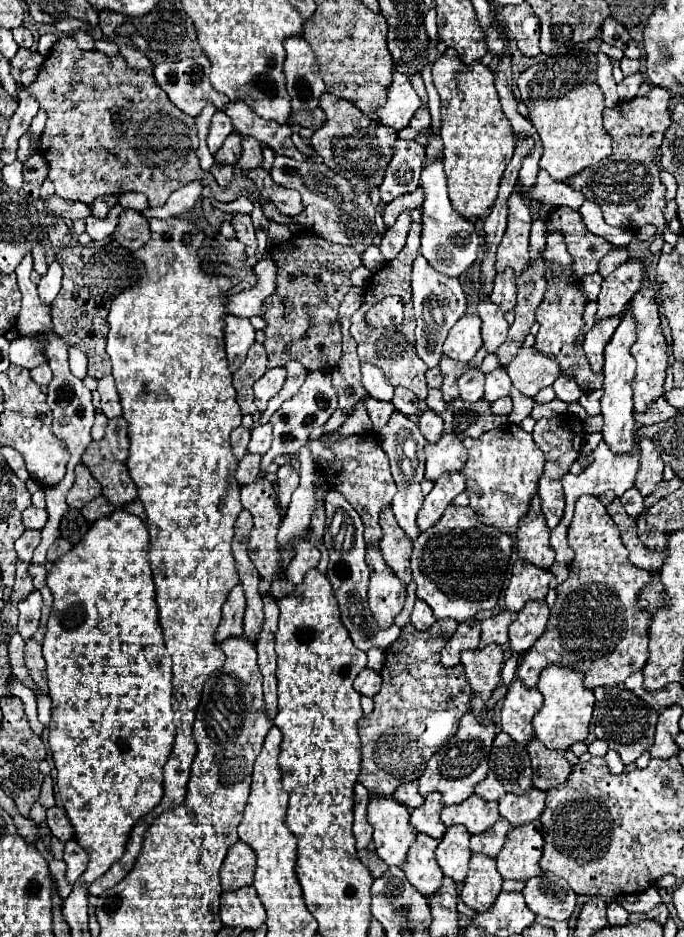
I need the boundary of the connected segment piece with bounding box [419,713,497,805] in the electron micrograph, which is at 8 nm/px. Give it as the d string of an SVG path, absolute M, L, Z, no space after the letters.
M463 715L457 733L429 759L425 773L419 779L419 793L427 797L431 791L439 791L443 795L445 805L463 803L473 795L473 787L487 777L487 757L491 753L491 743L497 735L497 727L493 721L481 723L473 715Z

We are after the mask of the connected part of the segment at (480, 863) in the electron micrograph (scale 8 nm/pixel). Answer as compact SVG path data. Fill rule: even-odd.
M471 855L469 875L461 889L461 899L465 905L477 913L485 913L493 907L497 895L501 893L501 875L497 873L495 859L487 855Z

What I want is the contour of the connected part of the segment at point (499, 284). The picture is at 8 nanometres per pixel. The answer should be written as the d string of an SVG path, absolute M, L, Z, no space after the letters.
M505 269L503 273L495 275L493 291L489 293L489 301L499 305L499 309L503 313L513 311L513 307L515 307L515 295L517 295L515 279L517 279L517 275L513 273L513 269Z

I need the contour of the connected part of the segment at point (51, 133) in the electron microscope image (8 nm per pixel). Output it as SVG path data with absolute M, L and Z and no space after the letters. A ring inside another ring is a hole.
M63 35L27 89L39 101L41 109L47 111L39 151L49 163L49 179L57 197L91 205L99 195L137 191L149 199L149 207L161 207L175 189L205 177L195 153L195 119L171 103L167 93L159 89L155 77L151 77L151 71L129 69L121 55L107 57L101 51L83 51L71 35Z

